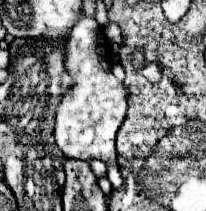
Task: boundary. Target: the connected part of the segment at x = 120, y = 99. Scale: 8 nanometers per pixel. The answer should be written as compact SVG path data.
M81 17L81 21L71 31L67 71L75 85L67 95L63 95L57 111L55 141L57 147L69 159L101 159L105 163L117 163L115 135L125 119L127 111L127 89L111 73L111 53L107 51L107 39L93 17Z

